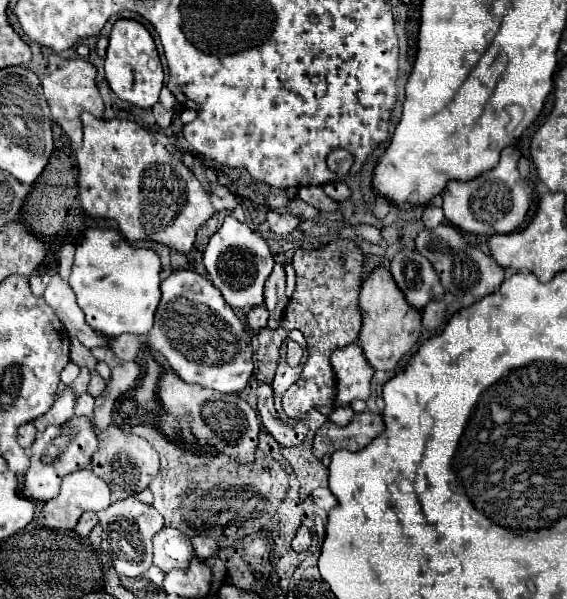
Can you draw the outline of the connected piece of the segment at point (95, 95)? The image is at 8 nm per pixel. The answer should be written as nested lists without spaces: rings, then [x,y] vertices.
[[[52,53],[48,57],[48,67],[44,71],[42,87],[44,87],[44,97],[48,101],[52,119],[66,131],[66,135],[74,143],[82,143],[80,113],[88,111],[98,117],[102,117],[104,113],[104,105],[102,105],[102,99],[96,87],[96,67],[84,59],[62,59]]]

